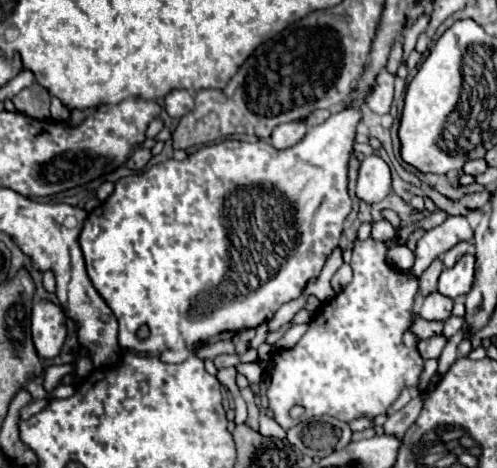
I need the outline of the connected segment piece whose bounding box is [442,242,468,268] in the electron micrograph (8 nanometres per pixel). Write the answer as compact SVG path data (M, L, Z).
M460 242L458 246L454 246L454 248L450 248L444 256L442 256L442 262L444 262L444 266L446 268L452 268L464 254L468 252L468 244L466 242Z

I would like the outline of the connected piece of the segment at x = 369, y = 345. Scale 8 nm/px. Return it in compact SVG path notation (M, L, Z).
M372 238L366 242L356 242L350 266L354 270L352 282L342 292L338 292L332 302L324 304L324 308L310 322L308 332L294 348L280 350L272 356L268 402L274 410L274 420L282 428L290 428L300 422L300 418L294 420L290 416L294 406L304 408L302 418L324 414L344 422L352 422L360 416L374 418L388 410L404 386L416 386L418 382L424 360L416 350L418 340L408 330L414 314L412 308L418 290L418 278L410 278L410 274L390 268L386 264L386 246Z

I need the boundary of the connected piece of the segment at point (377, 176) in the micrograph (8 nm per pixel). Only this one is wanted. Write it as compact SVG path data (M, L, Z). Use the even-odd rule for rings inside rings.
M366 156L360 162L358 180L356 180L356 196L366 202L374 204L384 200L392 192L390 188L390 168L380 156Z

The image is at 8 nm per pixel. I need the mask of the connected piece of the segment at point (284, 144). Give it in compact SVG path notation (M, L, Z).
M300 120L300 122L288 122L288 124L280 124L274 128L272 134L272 146L278 150L284 148L292 148L296 146L308 132L308 126Z

